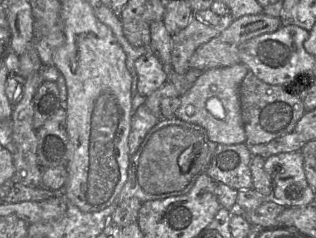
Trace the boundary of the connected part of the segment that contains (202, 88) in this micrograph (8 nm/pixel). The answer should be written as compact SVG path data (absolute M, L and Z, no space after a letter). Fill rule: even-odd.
M242 63L203 71L193 85L181 95L175 117L201 126L208 139L216 144L234 145L246 142L241 117L240 86L249 69Z

